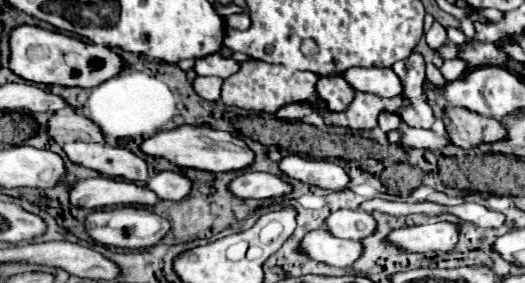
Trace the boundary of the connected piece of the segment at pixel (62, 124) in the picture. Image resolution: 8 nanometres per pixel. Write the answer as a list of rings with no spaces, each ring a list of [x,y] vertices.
[[[54,112],[48,120],[48,136],[52,136],[60,146],[72,140],[82,142],[104,142],[102,130],[88,120],[84,114],[76,112]]]

